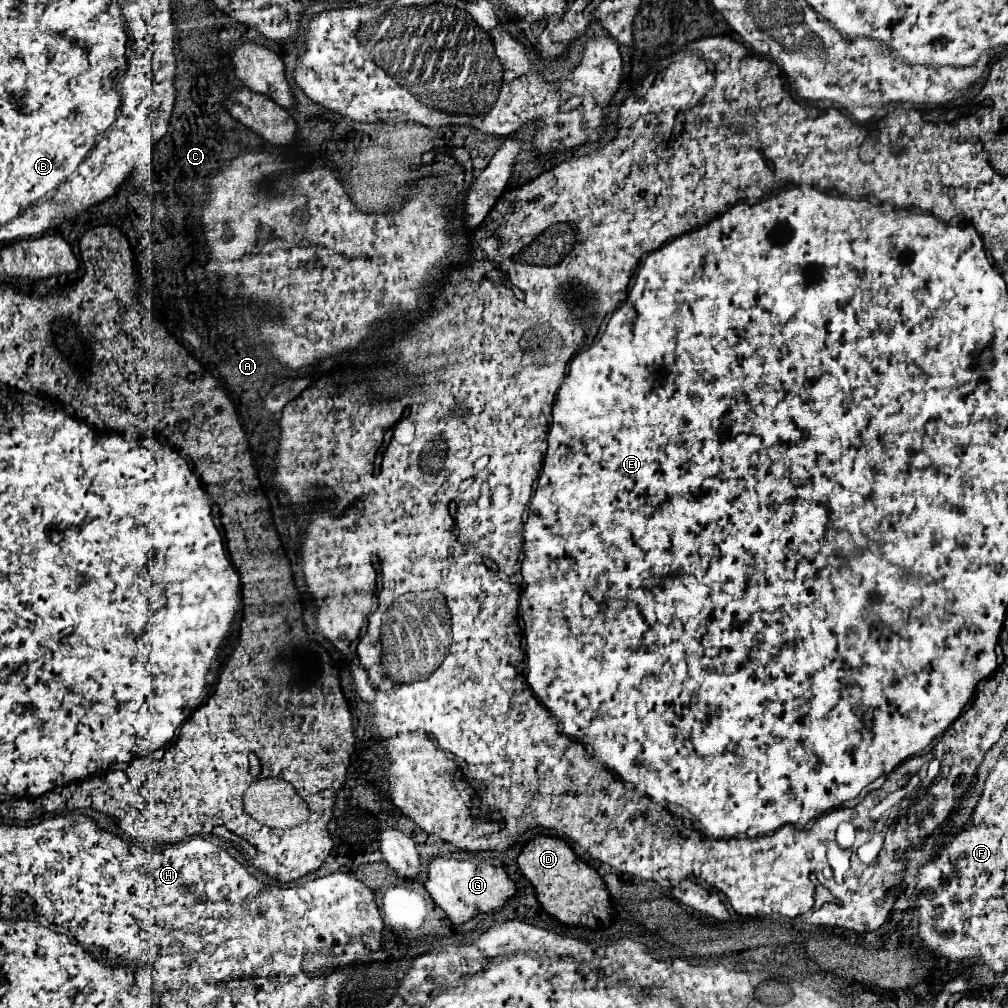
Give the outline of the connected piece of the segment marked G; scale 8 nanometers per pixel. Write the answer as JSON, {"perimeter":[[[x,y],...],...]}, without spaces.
{"perimeter":[[[434,858],[428,868],[428,880],[424,886],[432,894],[432,900],[446,912],[448,920],[456,926],[468,922],[478,914],[504,908],[516,896],[516,884],[504,872],[504,868],[486,862],[476,864],[454,858]]]}

